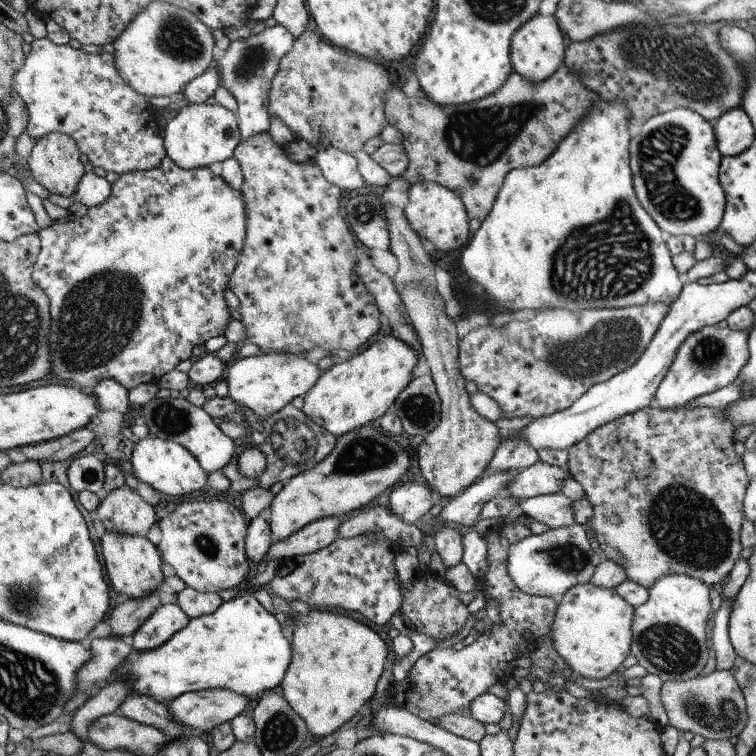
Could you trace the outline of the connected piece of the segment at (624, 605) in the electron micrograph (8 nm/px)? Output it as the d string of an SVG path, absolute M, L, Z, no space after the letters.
M592 582L573 586L558 604L548 634L552 646L576 676L592 680L608 678L631 654L634 609L615 589L600 588Z

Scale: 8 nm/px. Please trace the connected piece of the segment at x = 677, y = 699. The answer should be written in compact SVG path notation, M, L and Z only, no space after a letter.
M715 670L687 681L663 681L661 701L668 716L668 726L700 734L706 739L735 741L748 722L745 698L732 672Z

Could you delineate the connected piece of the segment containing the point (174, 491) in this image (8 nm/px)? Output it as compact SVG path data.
M154 436L140 439L132 451L131 472L139 481L150 485L162 496L186 496L197 490L202 490L208 481L205 468L200 466L199 460L180 443L160 440Z

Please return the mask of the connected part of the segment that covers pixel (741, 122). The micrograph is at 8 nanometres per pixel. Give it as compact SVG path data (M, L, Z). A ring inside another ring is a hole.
M742 108L724 112L713 123L716 142L723 156L736 156L746 150L755 139L755 130L750 117Z

